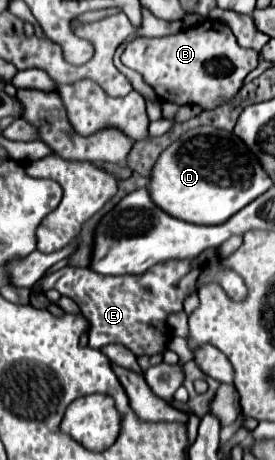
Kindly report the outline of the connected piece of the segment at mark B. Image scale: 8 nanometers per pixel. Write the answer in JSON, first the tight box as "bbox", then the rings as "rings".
{"bbox":[122,20,258,110],"rings":[[[204,20],[204,24],[184,28],[172,36],[134,38],[122,54],[122,64],[140,72],[162,102],[198,104],[204,110],[212,110],[234,98],[246,74],[258,66],[258,56],[240,48],[226,24]]]}

